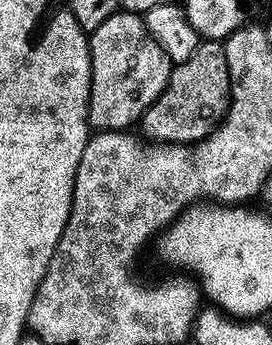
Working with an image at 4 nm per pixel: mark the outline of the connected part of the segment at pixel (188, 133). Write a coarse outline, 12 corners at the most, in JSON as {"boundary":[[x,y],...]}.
{"boundary":[[200,40],[144,111],[142,136],[191,145],[227,114],[222,44]]}

